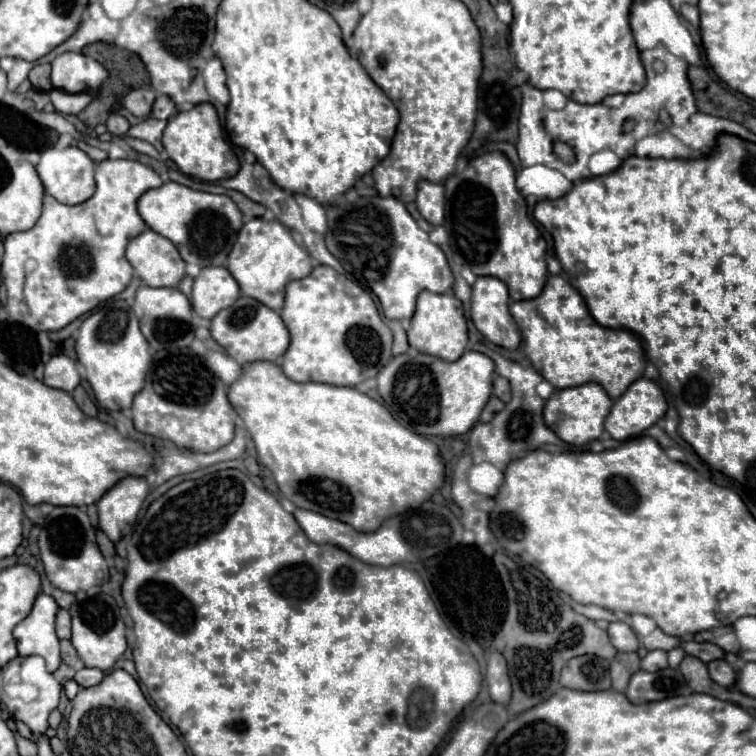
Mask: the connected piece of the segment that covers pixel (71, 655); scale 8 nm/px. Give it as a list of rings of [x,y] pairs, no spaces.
[[[60,641],[60,647],[62,647],[62,661],[64,661],[66,665],[74,667],[74,665],[80,661],[80,657],[78,657],[76,649],[72,647],[72,643],[70,643],[70,641]]]

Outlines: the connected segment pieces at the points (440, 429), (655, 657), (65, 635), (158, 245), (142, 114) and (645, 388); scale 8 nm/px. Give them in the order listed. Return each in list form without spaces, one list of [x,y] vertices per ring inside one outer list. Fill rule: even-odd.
[[[410,351],[394,357],[378,373],[378,393],[388,411],[414,433],[456,437],[464,435],[478,423],[480,413],[492,395],[492,375],[492,359],[478,351],[466,351],[454,363]]]
[[[650,651],[642,659],[642,669],[644,671],[660,671],[668,667],[668,653],[666,651]]]
[[[66,609],[58,611],[58,617],[56,617],[56,635],[60,639],[70,639],[70,613]]]
[[[146,229],[128,243],[126,259],[150,287],[174,287],[186,273],[176,245],[152,229]]]
[[[142,87],[142,89],[134,89],[124,97],[124,107],[140,117],[140,119],[148,119],[152,113],[152,105],[156,101],[156,91],[150,87]]]
[[[650,379],[634,381],[628,391],[614,401],[610,415],[606,417],[606,431],[616,441],[638,437],[652,427],[666,413],[666,399],[660,387]]]

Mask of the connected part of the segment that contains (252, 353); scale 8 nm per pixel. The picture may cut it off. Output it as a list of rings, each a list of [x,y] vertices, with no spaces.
[[[240,297],[232,307],[222,309],[212,319],[210,333],[212,339],[240,365],[250,365],[250,361],[274,361],[284,355],[290,345],[290,333],[280,315],[252,297]]]

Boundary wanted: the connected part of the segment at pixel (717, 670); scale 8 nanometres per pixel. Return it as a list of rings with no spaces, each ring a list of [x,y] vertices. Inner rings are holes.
[[[710,661],[708,663],[708,671],[710,671],[710,677],[722,685],[722,687],[734,687],[736,683],[736,671],[726,663],[726,661]]]

